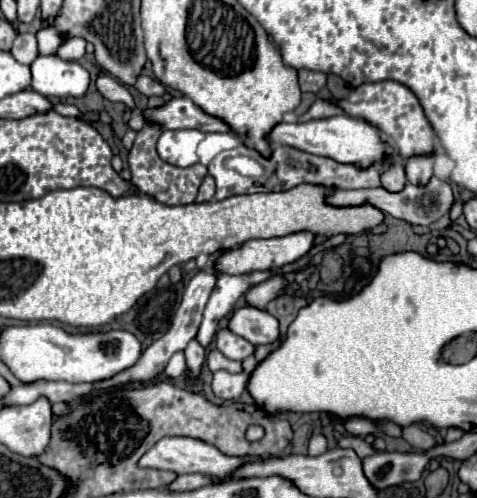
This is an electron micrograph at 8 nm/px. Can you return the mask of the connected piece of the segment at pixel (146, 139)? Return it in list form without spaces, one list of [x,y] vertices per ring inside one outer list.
[[[155,124],[155,126],[143,126],[139,132],[137,132],[137,138],[133,142],[133,148],[129,150],[129,168],[131,168],[131,182],[147,196],[155,198],[157,202],[161,204],[167,204],[167,206],[177,206],[177,204],[191,204],[195,202],[195,196],[197,196],[197,190],[203,182],[203,178],[207,176],[207,166],[203,164],[193,164],[189,168],[177,168],[173,164],[167,164],[159,158],[157,150],[155,150],[155,144],[157,144],[157,138],[159,134],[163,132],[163,126]]]

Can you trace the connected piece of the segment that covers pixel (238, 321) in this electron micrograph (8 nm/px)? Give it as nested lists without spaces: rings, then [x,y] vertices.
[[[253,306],[235,308],[229,318],[231,332],[243,336],[251,344],[269,344],[279,336],[279,322],[265,310],[255,310]]]

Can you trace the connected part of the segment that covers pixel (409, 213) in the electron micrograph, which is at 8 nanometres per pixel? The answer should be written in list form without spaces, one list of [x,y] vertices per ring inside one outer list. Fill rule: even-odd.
[[[431,178],[431,182],[427,186],[411,186],[407,182],[407,186],[399,192],[399,194],[391,194],[389,190],[383,190],[383,186],[379,188],[369,188],[369,190],[335,190],[335,194],[331,192],[327,196],[327,202],[333,206],[349,206],[349,204],[363,204],[369,202],[373,206],[377,206],[379,210],[383,210],[385,214],[391,214],[395,218],[401,218],[409,224],[433,224],[437,222],[441,216],[445,216],[449,212],[449,208],[453,206],[455,198],[453,198],[453,190],[447,182],[439,180],[439,178]]]

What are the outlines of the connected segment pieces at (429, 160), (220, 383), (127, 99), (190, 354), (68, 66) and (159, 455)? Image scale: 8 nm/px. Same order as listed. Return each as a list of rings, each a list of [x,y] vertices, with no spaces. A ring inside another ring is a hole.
[[[435,154],[427,156],[411,156],[405,162],[405,174],[411,184],[427,184],[433,176],[433,160]]]
[[[219,370],[213,374],[213,392],[223,400],[237,400],[245,390],[247,380],[249,376],[243,372],[231,374],[231,372]]]
[[[101,74],[96,80],[96,86],[100,94],[111,102],[121,102],[130,107],[136,108],[134,99],[125,85],[121,85],[118,80],[113,79],[108,74]]]
[[[191,340],[185,348],[185,358],[187,358],[187,372],[185,374],[189,378],[199,378],[201,368],[205,364],[205,348],[197,340]]]
[[[39,56],[31,62],[31,88],[47,98],[81,98],[87,90],[87,70],[59,56]]]
[[[163,438],[159,440],[151,450],[147,450],[147,454],[143,454],[143,458],[139,460],[141,468],[157,468],[157,470],[171,470],[175,474],[191,474],[191,472],[199,472],[199,474],[209,474],[209,476],[217,476],[217,478],[229,478],[229,474],[243,462],[247,460],[259,460],[255,456],[245,456],[245,458],[237,458],[237,456],[225,456],[221,454],[215,446],[207,444],[207,442],[199,442],[195,438]]]

